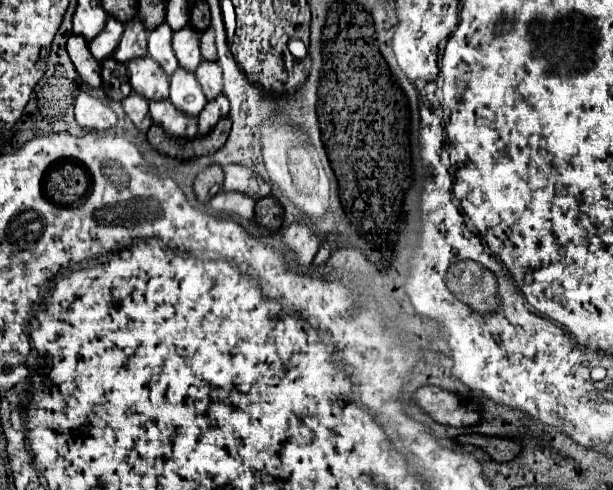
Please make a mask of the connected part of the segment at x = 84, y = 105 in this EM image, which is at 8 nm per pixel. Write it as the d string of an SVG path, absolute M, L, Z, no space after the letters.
M81 92L75 102L75 120L79 126L93 130L93 132L105 132L117 124L115 112L99 102L97 98Z

